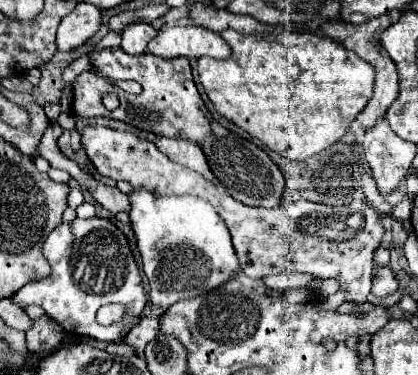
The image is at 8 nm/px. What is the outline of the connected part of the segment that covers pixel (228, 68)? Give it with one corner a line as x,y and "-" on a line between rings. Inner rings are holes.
163,25
157,37
149,43
147,53
157,57
187,57
199,59
197,71
199,81
215,105
215,109
237,127
245,129
249,135
257,137
269,149
293,159
303,161
311,155
321,153
323,149
337,143
351,121
361,113
373,93
375,69
363,61
357,53
345,49
339,41
319,35
319,33
253,33
245,35
233,29
225,29
221,35
205,27
181,27
181,25

